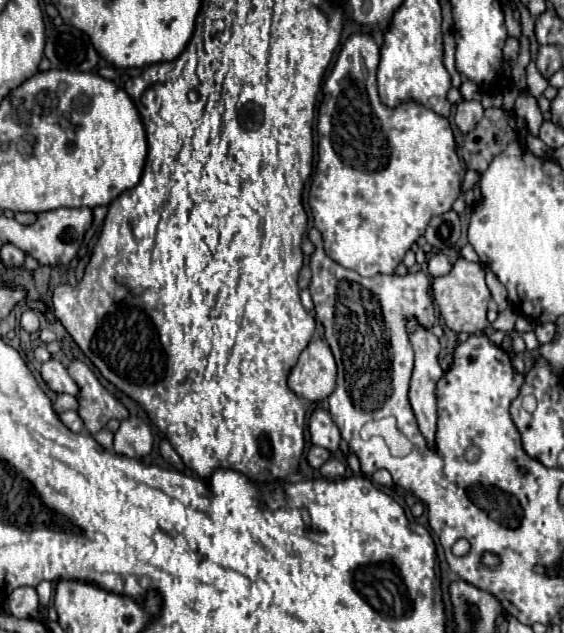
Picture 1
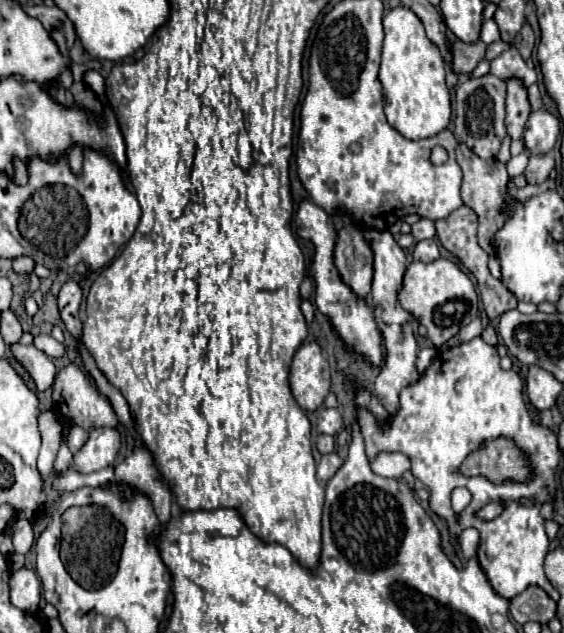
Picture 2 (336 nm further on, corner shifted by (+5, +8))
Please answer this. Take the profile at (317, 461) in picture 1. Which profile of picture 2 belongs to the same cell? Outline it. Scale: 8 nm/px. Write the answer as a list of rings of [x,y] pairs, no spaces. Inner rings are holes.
[[[320,434],[316,440],[316,448],[320,454],[330,454],[334,452],[334,438],[328,434]]]

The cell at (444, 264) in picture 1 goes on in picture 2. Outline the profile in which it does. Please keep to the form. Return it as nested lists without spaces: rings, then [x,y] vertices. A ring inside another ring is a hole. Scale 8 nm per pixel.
[[[420,240],[420,242],[416,242],[412,256],[414,256],[414,260],[420,260],[420,262],[432,262],[432,260],[440,258],[438,244],[434,240]]]

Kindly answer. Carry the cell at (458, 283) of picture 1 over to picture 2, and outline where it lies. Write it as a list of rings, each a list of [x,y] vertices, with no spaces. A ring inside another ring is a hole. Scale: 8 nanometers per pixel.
[[[438,258],[430,264],[414,260],[404,274],[402,288],[398,290],[398,302],[428,330],[428,338],[440,348],[448,338],[458,334],[462,326],[478,316],[478,296],[470,278],[458,264],[446,258]]]

